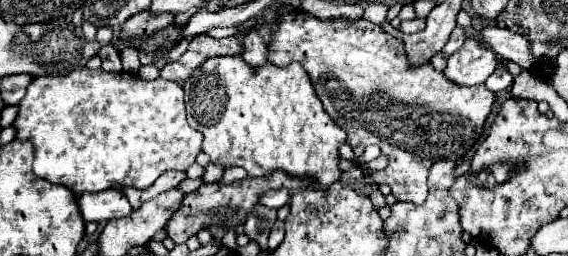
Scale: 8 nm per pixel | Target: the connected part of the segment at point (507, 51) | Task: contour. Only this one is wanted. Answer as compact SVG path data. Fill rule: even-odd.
M495 23L483 27L479 35L481 41L489 45L489 49L501 55L503 59L511 59L519 63L521 69L529 69L533 65L535 57L529 53L529 41L523 35L513 33L509 29L501 29Z

